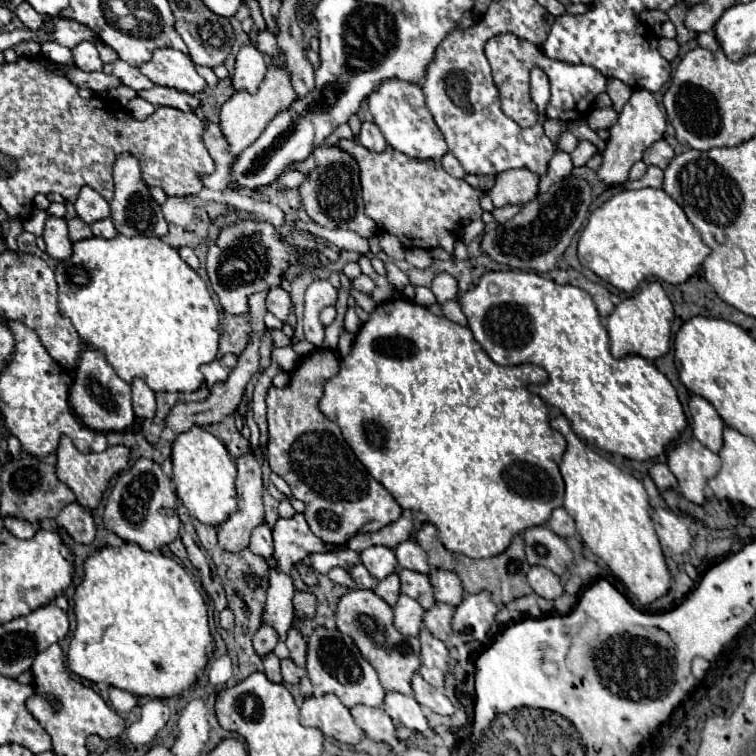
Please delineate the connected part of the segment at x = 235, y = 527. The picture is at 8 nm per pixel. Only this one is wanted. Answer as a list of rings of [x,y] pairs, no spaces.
[[[257,446],[257,448],[249,448],[245,454],[237,456],[235,458],[235,464],[237,464],[237,478],[235,478],[235,486],[237,486],[237,492],[239,492],[239,508],[237,512],[229,514],[229,518],[217,526],[217,542],[223,550],[227,552],[241,552],[243,548],[247,548],[249,544],[249,536],[253,532],[253,528],[257,528],[257,524],[263,522],[263,482],[261,482],[261,464],[263,464],[263,458],[265,458],[265,446]]]

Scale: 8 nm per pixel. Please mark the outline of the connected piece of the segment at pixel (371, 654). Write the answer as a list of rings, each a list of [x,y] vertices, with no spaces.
[[[349,590],[337,602],[337,628],[343,634],[349,634],[363,658],[377,670],[379,680],[385,690],[395,690],[411,696],[411,676],[419,670],[419,654],[411,650],[409,654],[399,652],[399,644],[405,642],[405,636],[393,624],[393,610],[383,602],[373,590]]]

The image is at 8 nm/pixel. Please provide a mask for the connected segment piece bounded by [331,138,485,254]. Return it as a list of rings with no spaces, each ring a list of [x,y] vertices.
[[[339,138],[331,146],[341,148],[359,164],[365,214],[375,220],[381,232],[395,234],[405,246],[425,250],[441,246],[447,254],[453,254],[459,222],[463,218],[479,220],[483,214],[479,198],[485,192],[447,174],[439,160],[413,160],[391,146],[385,152],[369,152],[357,138]]]

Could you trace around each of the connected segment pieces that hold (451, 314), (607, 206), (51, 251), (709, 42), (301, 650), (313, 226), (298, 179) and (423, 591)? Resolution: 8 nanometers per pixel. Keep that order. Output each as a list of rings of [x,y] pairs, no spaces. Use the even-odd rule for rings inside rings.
[[[447,300],[445,304],[431,304],[429,306],[429,310],[433,312],[433,314],[437,314],[437,316],[445,316],[447,320],[451,320],[451,322],[455,322],[455,324],[461,324],[461,326],[467,326],[467,318],[463,316],[463,312],[461,312],[461,308],[459,308],[459,304],[455,302],[455,300]]]
[[[663,188],[621,190],[611,196],[591,212],[577,246],[581,264],[623,292],[633,292],[649,276],[681,284],[697,272],[709,252],[683,208]]]
[[[47,218],[45,230],[43,230],[43,240],[47,244],[47,254],[55,260],[65,260],[73,252],[73,250],[69,250],[65,218]]]
[[[701,32],[699,36],[697,36],[697,40],[699,40],[699,46],[703,46],[703,48],[707,48],[707,50],[719,50],[719,40],[715,38],[715,34],[713,32]]]
[[[291,628],[291,630],[289,630],[289,636],[287,636],[287,640],[285,640],[285,644],[287,644],[287,648],[289,648],[291,660],[293,660],[299,668],[303,668],[303,666],[305,666],[307,642],[305,642],[305,638],[299,634],[299,630]]]
[[[292,221],[291,228],[301,229],[310,232],[314,236],[325,239],[340,250],[366,253],[369,251],[368,240],[357,233],[347,229],[326,229],[315,222],[302,223],[302,221]]]
[[[287,170],[277,182],[273,182],[273,190],[281,190],[281,188],[299,188],[301,182],[305,182],[305,174],[299,170]]]
[[[399,570],[399,578],[401,578],[401,592],[407,594],[409,598],[417,600],[423,608],[431,608],[435,598],[433,598],[433,586],[429,582],[427,574],[419,574],[413,570]]]

